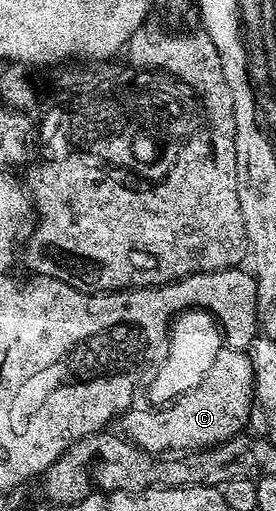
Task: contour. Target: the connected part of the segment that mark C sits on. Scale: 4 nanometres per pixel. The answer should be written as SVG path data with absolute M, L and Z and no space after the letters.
M223 350L198 386L163 407L131 407L121 417L121 431L131 444L137 444L151 454L173 454L189 452L192 448L211 448L213 444L239 435L247 427L255 400L251 357L242 350Z

